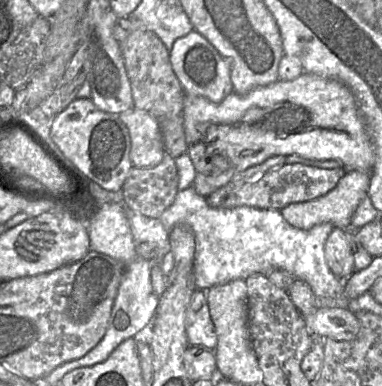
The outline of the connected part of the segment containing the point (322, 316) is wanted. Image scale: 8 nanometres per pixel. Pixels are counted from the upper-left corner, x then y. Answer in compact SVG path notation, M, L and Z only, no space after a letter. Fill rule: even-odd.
M319 306L315 313L303 318L311 335L337 341L354 340L360 329L356 315L347 307Z

